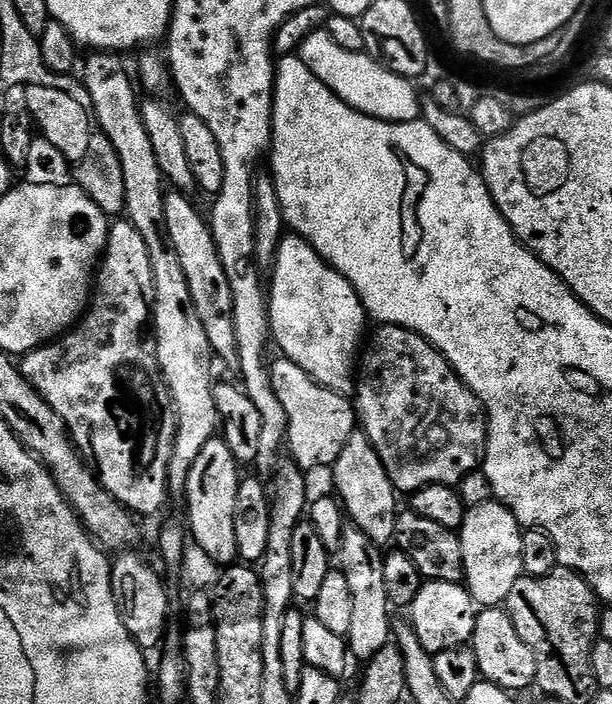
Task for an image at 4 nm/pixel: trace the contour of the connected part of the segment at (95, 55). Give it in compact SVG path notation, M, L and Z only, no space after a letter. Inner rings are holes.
M93 51L85 56L88 57L80 68L78 83L88 96L95 127L102 133L114 153L116 165L112 176L119 181L118 198L124 201L127 219L135 225L138 234L142 234L144 241L150 246L160 243L163 245L166 236L162 231L160 212L162 167L152 149L151 139L144 130L144 123L140 121L140 104L138 99L136 100L137 89L134 87L133 77L131 80L127 70L120 65L119 55Z

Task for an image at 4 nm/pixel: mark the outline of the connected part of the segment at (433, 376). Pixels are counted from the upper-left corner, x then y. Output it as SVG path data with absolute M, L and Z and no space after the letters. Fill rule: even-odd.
M380 324L379 327L377 327L377 332L373 334L372 337L369 338L367 337L366 343L363 345L362 351L359 353L358 356L358 371L355 373L354 376L354 397L356 396L356 420L358 423L360 423L360 428L362 431L364 431L364 436L366 439L366 444L367 447L371 448L372 450L372 455L375 457L375 459L378 461L380 459L380 464L379 467L382 469L384 467L384 472L386 475L388 475L388 480L390 483L393 484L394 487L397 488L398 491L400 492L405 492L405 494L411 494L414 492L417 492L420 488L425 488L427 484L446 484L449 486L455 485L455 480L456 483L458 481L461 481L465 476L468 475L469 472L475 472L477 471L478 468L478 440L476 444L476 412L478 416L478 401L476 396L466 387L464 384L463 380L460 379L459 374L454 371L452 368L452 363L442 355L441 352L439 352L438 349L433 346L427 338L424 336L420 335L419 332L411 332L408 328L400 328L396 324Z

